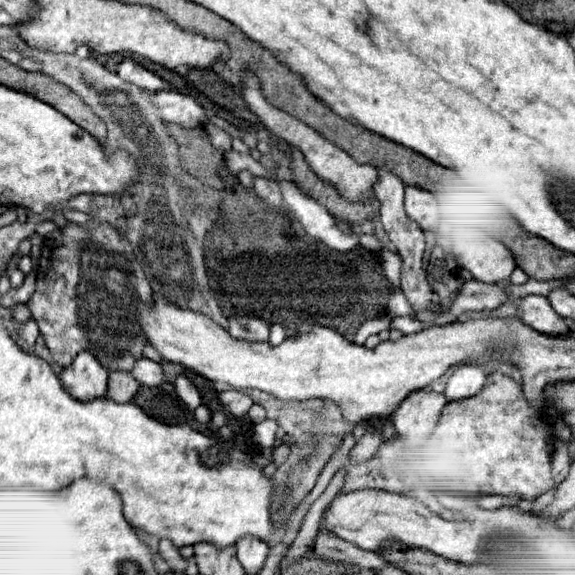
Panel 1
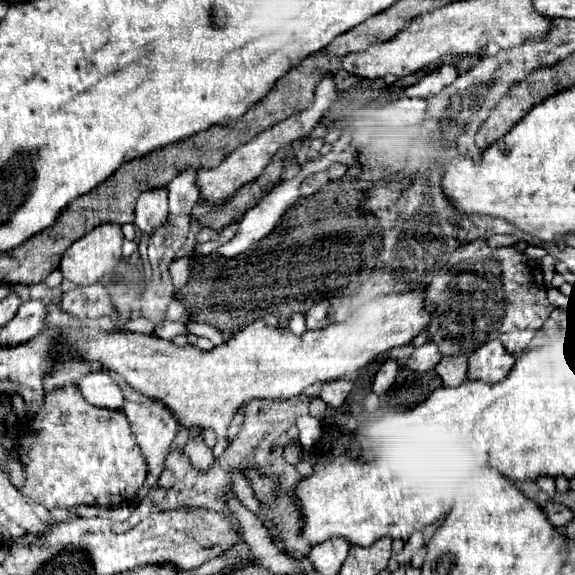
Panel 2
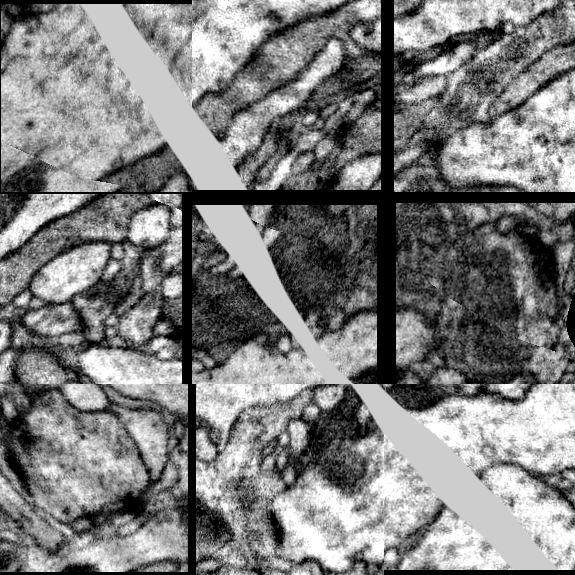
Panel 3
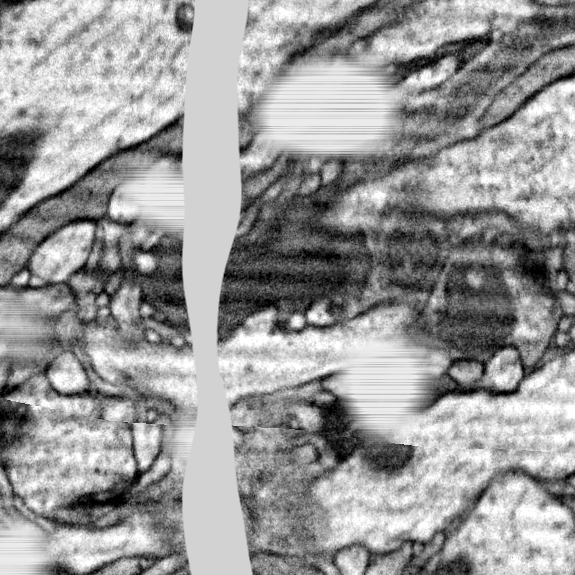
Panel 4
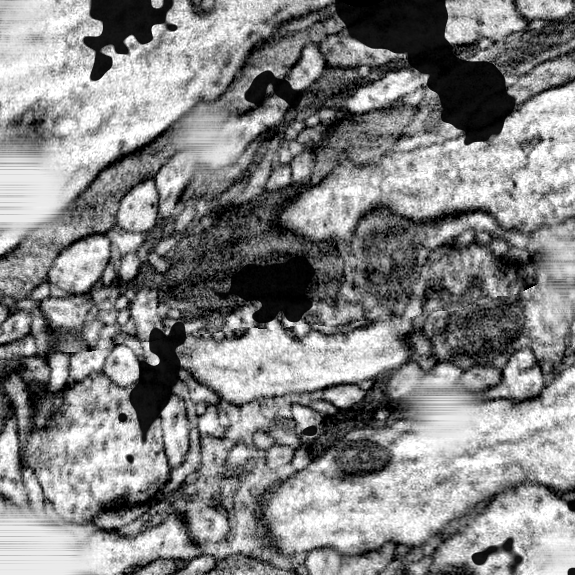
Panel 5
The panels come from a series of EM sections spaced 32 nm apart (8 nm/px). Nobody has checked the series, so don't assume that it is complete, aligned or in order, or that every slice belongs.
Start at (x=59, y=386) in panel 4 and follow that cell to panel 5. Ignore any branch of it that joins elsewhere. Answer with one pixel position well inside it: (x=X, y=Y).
(x=123, y=366)

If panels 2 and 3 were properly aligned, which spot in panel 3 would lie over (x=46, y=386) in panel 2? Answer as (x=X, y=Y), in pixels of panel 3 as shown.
(x=33, y=394)

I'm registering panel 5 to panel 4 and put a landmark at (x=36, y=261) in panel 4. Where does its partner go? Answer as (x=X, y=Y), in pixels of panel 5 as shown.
(x=54, y=276)

